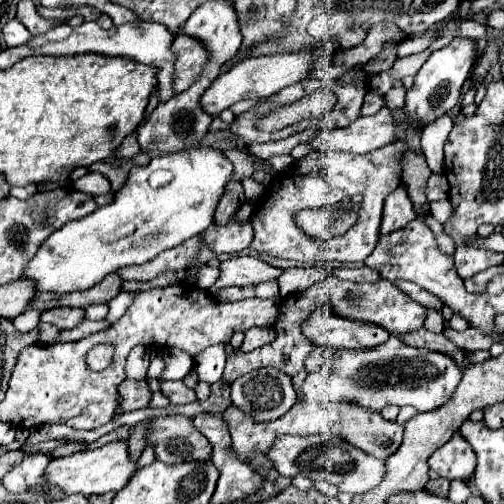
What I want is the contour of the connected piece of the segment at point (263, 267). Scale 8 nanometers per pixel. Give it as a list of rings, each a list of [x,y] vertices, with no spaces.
[[[237,256],[223,260],[221,266],[221,278],[215,286],[211,286],[211,292],[215,294],[219,288],[225,286],[255,286],[269,280],[279,280],[279,276],[285,272],[281,268],[269,266],[261,258],[255,256]]]

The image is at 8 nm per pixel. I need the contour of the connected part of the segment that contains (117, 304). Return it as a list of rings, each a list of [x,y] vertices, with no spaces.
[[[121,292],[119,296],[115,296],[115,298],[107,304],[107,306],[109,306],[109,314],[107,314],[105,320],[109,320],[109,322],[117,322],[117,320],[125,314],[125,310],[133,304],[135,294],[139,294],[139,292]]]

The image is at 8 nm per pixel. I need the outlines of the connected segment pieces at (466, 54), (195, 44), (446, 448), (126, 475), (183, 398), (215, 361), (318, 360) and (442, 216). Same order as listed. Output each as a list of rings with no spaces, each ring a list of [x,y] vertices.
[[[461,36],[453,38],[445,48],[431,52],[427,62],[415,74],[413,88],[407,90],[405,114],[409,116],[411,122],[415,122],[415,128],[421,128],[419,124],[427,124],[447,114],[457,104],[461,86],[469,78],[475,56],[477,56],[477,42],[473,38],[461,38]]]
[[[181,34],[175,38],[173,50],[177,54],[175,72],[173,72],[173,90],[183,92],[203,74],[203,68],[209,56],[207,56],[207,50],[203,48],[203,42],[187,34]]]
[[[455,434],[429,456],[429,468],[447,480],[469,480],[475,472],[475,452],[463,436]]]
[[[111,442],[95,450],[77,452],[67,458],[53,458],[47,466],[45,476],[49,478],[49,484],[59,486],[67,494],[105,494],[105,492],[119,492],[129,484],[131,476],[137,472],[137,458],[131,458],[127,442]]]
[[[179,380],[179,382],[161,382],[161,392],[163,392],[173,404],[191,404],[191,402],[197,402],[195,390],[187,388],[181,380]]]
[[[217,346],[217,348],[207,348],[205,352],[193,358],[199,380],[205,380],[209,384],[221,380],[221,374],[225,368],[225,352],[227,352],[227,346]]]
[[[318,346],[315,350],[307,357],[305,361],[305,369],[307,373],[313,371],[313,369],[318,369],[321,364],[323,364],[324,359],[321,356],[322,354],[322,347]]]
[[[439,200],[439,202],[431,202],[431,214],[435,220],[439,220],[441,224],[445,224],[453,213],[453,207],[449,200]]]

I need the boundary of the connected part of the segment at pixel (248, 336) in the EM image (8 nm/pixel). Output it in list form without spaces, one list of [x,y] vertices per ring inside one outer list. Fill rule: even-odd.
[[[253,327],[245,331],[244,334],[243,344],[240,349],[246,353],[260,348],[276,338],[273,328]]]

